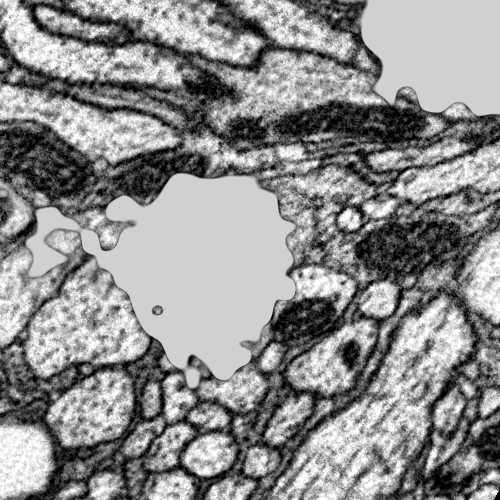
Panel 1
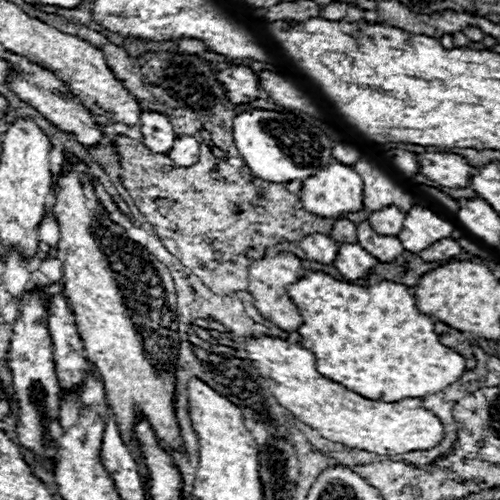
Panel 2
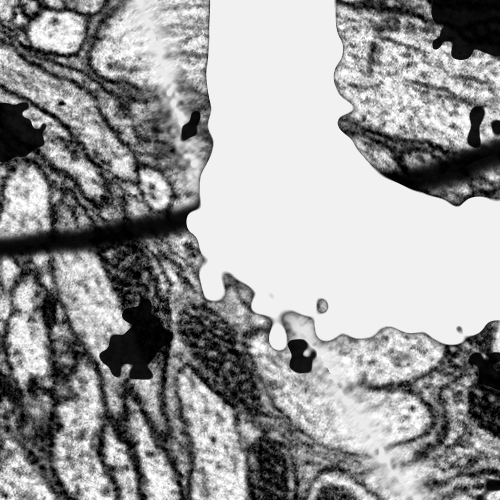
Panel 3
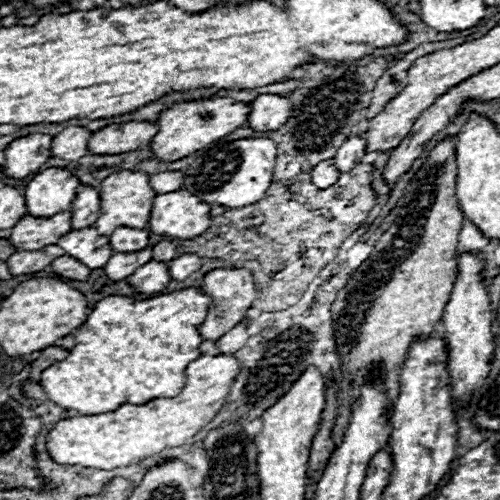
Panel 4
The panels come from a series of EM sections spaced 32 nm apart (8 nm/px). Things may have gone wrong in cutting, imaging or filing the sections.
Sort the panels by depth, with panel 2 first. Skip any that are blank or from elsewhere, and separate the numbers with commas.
2, 3, 4, 1

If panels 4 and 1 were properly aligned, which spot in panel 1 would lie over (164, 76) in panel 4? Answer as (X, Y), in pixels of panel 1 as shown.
(366, 405)

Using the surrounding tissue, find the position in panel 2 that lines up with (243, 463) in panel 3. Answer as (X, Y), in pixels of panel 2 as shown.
(249, 457)

